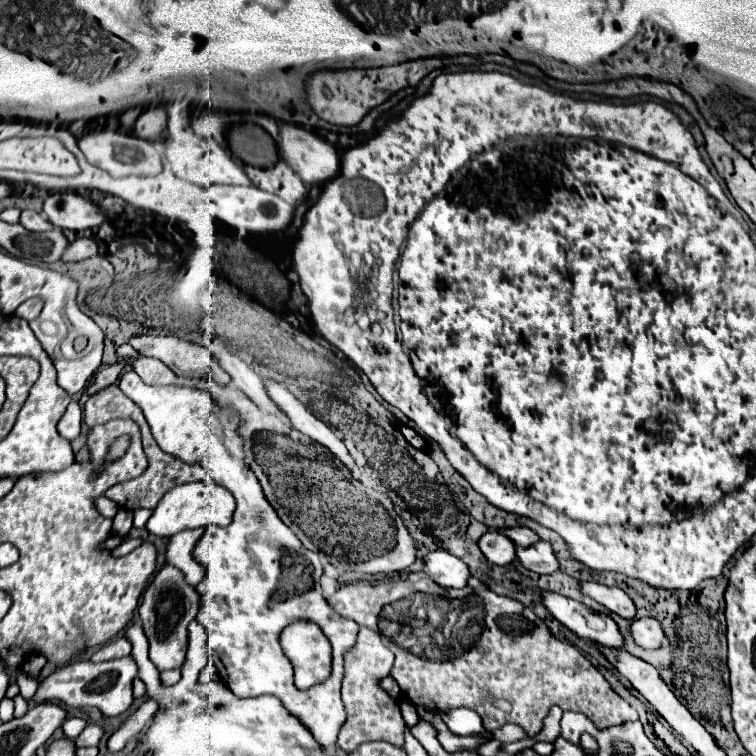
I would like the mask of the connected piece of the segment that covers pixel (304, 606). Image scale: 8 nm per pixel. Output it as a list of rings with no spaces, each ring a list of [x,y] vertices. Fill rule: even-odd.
[[[134,371],[124,373],[124,375],[120,377],[120,381],[118,381],[118,387],[120,387],[120,389],[122,389],[122,391],[124,391],[124,393],[126,393],[126,395],[142,409],[142,413],[144,413],[144,417],[146,417],[150,429],[152,429],[152,435],[154,435],[154,439],[156,439],[156,443],[158,443],[158,447],[160,447],[162,451],[166,451],[166,453],[170,453],[170,455],[174,455],[174,457],[186,461],[186,463],[200,463],[200,465],[204,465],[204,467],[208,469],[210,477],[212,477],[216,483],[220,483],[222,487],[226,487],[226,489],[234,495],[234,499],[236,499],[234,521],[232,521],[228,527],[208,527],[208,529],[206,529],[206,535],[204,535],[204,537],[200,539],[200,543],[196,545],[196,559],[200,559],[200,563],[204,563],[206,569],[208,569],[208,575],[206,575],[204,583],[196,585],[196,589],[198,589],[200,595],[202,595],[202,605],[200,605],[200,613],[198,613],[196,621],[206,629],[206,635],[208,635],[208,649],[210,649],[210,661],[216,665],[216,669],[218,669],[222,681],[228,685],[228,689],[230,689],[234,695],[238,695],[238,697],[260,697],[260,695],[276,695],[276,697],[280,697],[280,701],[284,703],[284,707],[288,707],[288,711],[292,711],[292,715],[298,715],[300,719],[304,719],[304,725],[312,731],[312,735],[316,737],[316,741],[318,741],[326,751],[332,751],[332,749],[336,747],[338,731],[340,731],[340,727],[342,727],[342,723],[344,723],[344,719],[346,719],[346,711],[344,711],[344,705],[342,705],[342,699],[340,699],[340,681],[342,681],[342,675],[344,675],[342,655],[344,655],[346,649],[350,649],[350,647],[356,643],[358,623],[352,621],[352,619],[340,617],[338,613],[332,611],[332,607],[328,607],[328,603],[326,603],[326,599],[324,599],[324,595],[322,595],[322,587],[320,587],[320,575],[322,575],[320,557],[318,557],[316,553],[312,553],[310,549],[306,549],[306,547],[300,543],[300,539],[294,535],[294,531],[282,523],[282,519],[278,517],[278,513],[274,511],[274,507],[266,501],[260,481],[256,479],[254,471],[252,471],[252,469],[248,467],[248,463],[244,461],[244,437],[242,437],[242,419],[240,419],[240,415],[236,415],[232,409],[222,407],[216,399],[212,399],[212,395],[210,395],[206,389],[198,389],[198,387],[178,387],[178,385],[146,385]],[[296,621],[308,621],[308,623],[318,625],[318,627],[322,629],[322,633],[328,637],[328,641],[332,643],[332,675],[330,675],[326,681],[316,683],[316,685],[312,685],[312,687],[306,689],[306,691],[298,691],[298,689],[294,687],[294,667],[292,667],[292,661],[284,655],[284,651],[282,651],[282,647],[280,647],[280,633],[282,633],[288,625],[296,623]]]

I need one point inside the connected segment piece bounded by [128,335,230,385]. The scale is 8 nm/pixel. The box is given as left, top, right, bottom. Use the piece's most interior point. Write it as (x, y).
(189, 359)

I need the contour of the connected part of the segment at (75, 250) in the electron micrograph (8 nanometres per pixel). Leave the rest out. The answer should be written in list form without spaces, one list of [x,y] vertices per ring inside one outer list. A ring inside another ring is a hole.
[[[80,237],[80,239],[72,241],[66,247],[64,261],[82,261],[82,259],[88,259],[88,257],[92,257],[96,253],[98,253],[96,241],[94,239],[88,239],[88,237]]]

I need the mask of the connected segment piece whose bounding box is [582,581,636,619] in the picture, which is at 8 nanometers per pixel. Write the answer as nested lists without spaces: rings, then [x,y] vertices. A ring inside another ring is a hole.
[[[584,581],[582,583],[582,591],[586,595],[590,595],[592,599],[596,599],[598,603],[602,603],[608,611],[618,613],[620,617],[626,617],[626,619],[634,619],[636,617],[634,601],[628,599],[628,595],[622,589],[618,589],[618,587],[606,587],[606,585],[600,585],[600,583]]]

